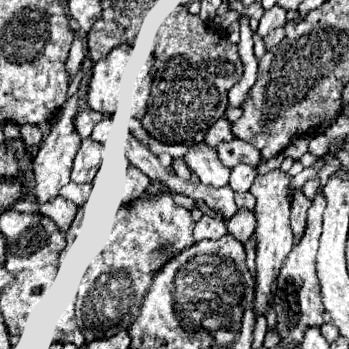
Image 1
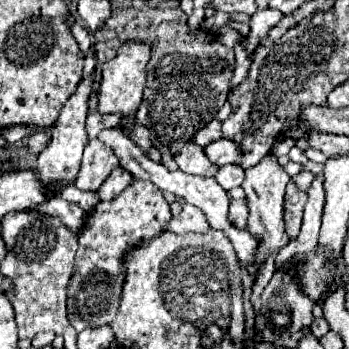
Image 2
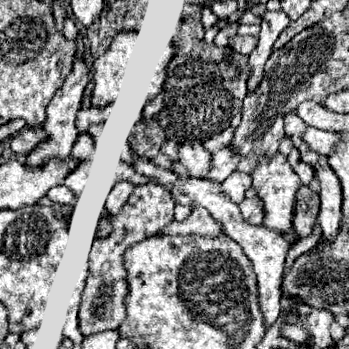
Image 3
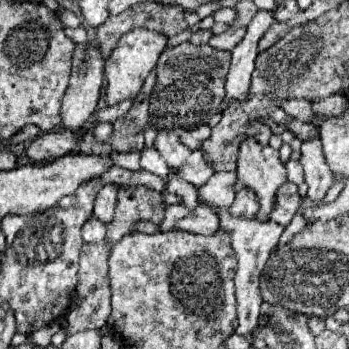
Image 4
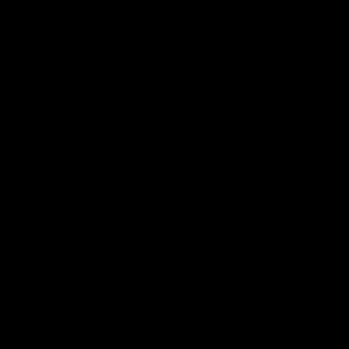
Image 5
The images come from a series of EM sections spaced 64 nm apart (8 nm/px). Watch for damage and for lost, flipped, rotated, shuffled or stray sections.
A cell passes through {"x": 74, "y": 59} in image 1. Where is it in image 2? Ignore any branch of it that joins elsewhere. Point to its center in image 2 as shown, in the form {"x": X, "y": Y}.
{"x": 82, "y": 35}

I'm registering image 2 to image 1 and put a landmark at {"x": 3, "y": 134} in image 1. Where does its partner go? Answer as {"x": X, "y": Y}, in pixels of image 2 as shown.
{"x": 5, "y": 135}

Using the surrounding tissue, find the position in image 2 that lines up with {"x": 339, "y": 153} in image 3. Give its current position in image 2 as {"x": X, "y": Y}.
{"x": 334, "y": 152}

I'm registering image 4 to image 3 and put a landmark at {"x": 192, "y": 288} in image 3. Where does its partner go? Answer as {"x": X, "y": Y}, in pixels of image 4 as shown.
{"x": 175, "y": 283}

